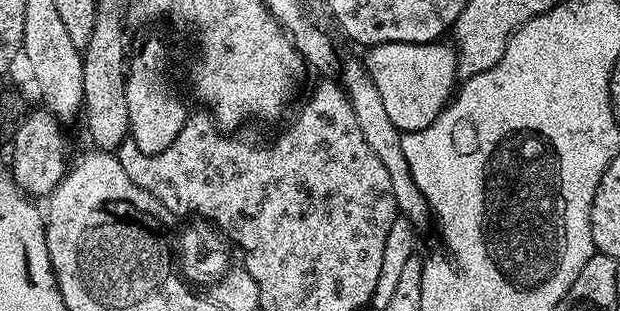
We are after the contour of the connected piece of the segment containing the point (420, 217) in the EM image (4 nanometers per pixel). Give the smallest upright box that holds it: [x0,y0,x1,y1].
[342,58,430,229]

